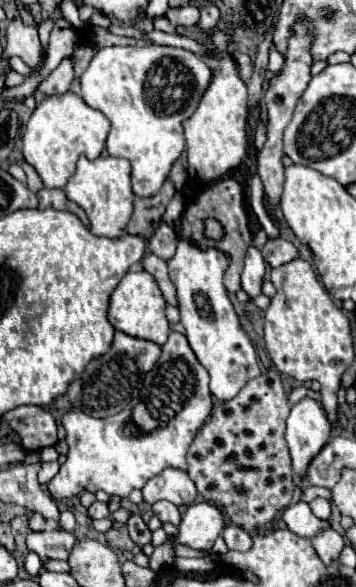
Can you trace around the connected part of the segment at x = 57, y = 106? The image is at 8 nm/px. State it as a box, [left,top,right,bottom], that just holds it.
[22,92,110,188]

